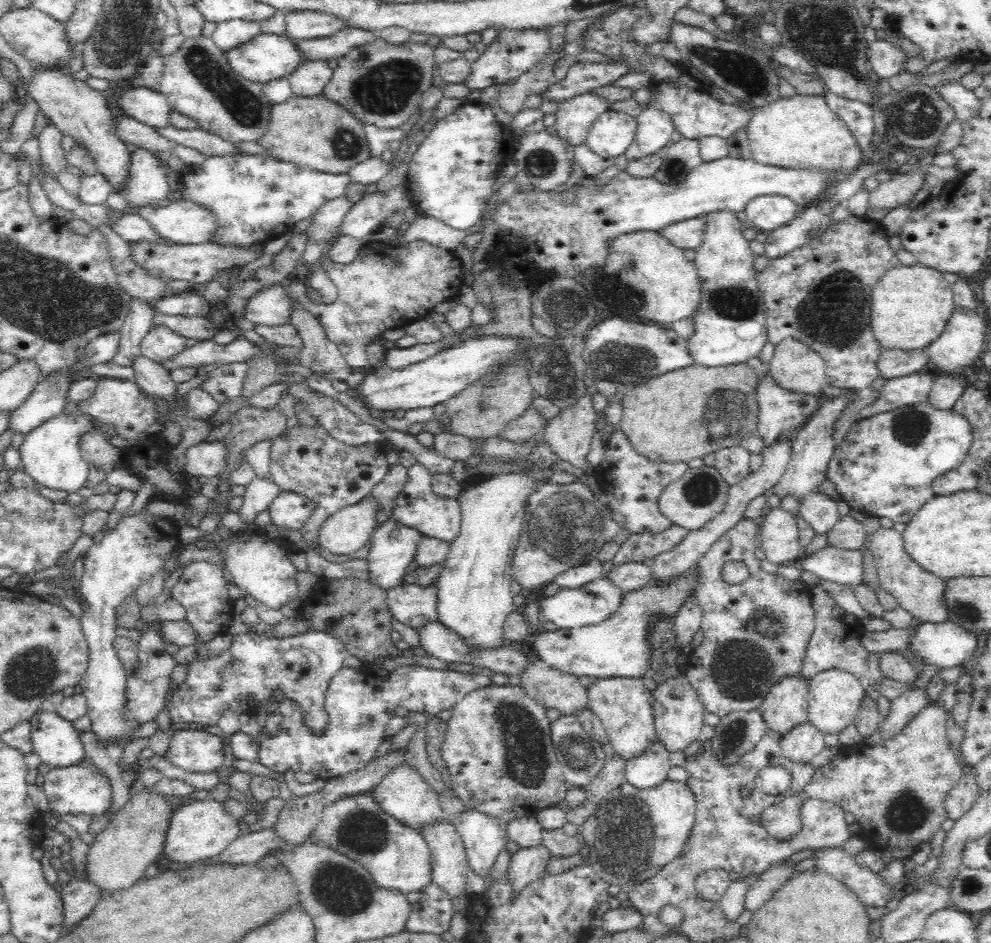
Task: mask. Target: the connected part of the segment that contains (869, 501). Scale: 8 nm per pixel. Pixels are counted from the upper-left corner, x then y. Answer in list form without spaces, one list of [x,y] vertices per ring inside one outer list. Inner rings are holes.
[[[924,401],[876,412],[852,424],[844,439],[844,448],[852,452],[842,463],[834,456],[835,463],[828,467],[827,479],[835,484],[840,499],[846,501],[850,509],[906,523],[922,508],[925,500],[935,495],[931,487],[933,481],[964,462],[974,439],[971,421],[954,408],[936,408]]]

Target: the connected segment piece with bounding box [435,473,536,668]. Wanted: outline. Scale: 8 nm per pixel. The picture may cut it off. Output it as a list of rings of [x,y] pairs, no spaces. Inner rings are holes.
[[[510,473],[507,475],[493,476],[492,480],[488,480],[488,484],[483,483],[475,491],[461,491],[461,495],[457,498],[461,508],[461,529],[460,534],[454,539],[454,542],[450,543],[450,552],[448,556],[443,560],[443,569],[438,577],[436,585],[436,620],[444,625],[444,628],[448,629],[452,634],[456,635],[456,638],[460,639],[460,642],[464,643],[465,656],[467,659],[464,663],[471,663],[476,668],[479,664],[475,664],[475,660],[479,659],[482,655],[490,655],[492,651],[499,651],[499,648],[507,646],[509,643],[505,638],[504,625],[507,616],[515,610],[515,606],[512,603],[512,594],[510,593],[510,581],[513,580],[512,572],[510,570],[510,564],[512,564],[512,556],[514,548],[516,548],[517,540],[520,536],[520,528],[522,524],[522,516],[524,516],[524,496],[528,494],[528,486],[534,485],[536,481],[531,478],[527,478],[524,475],[518,473]]]

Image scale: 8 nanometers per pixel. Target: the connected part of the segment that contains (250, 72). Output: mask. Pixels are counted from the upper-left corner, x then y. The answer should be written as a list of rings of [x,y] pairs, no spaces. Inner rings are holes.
[[[262,32],[254,36],[252,40],[247,40],[242,44],[236,44],[232,48],[225,49],[222,54],[228,66],[236,71],[236,75],[246,81],[260,84],[268,82],[272,78],[287,77],[298,66],[298,62],[302,61],[296,48],[290,44],[289,36],[283,37]]]

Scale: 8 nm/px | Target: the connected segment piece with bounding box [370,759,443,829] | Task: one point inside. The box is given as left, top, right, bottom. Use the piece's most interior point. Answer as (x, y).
(402, 792)

